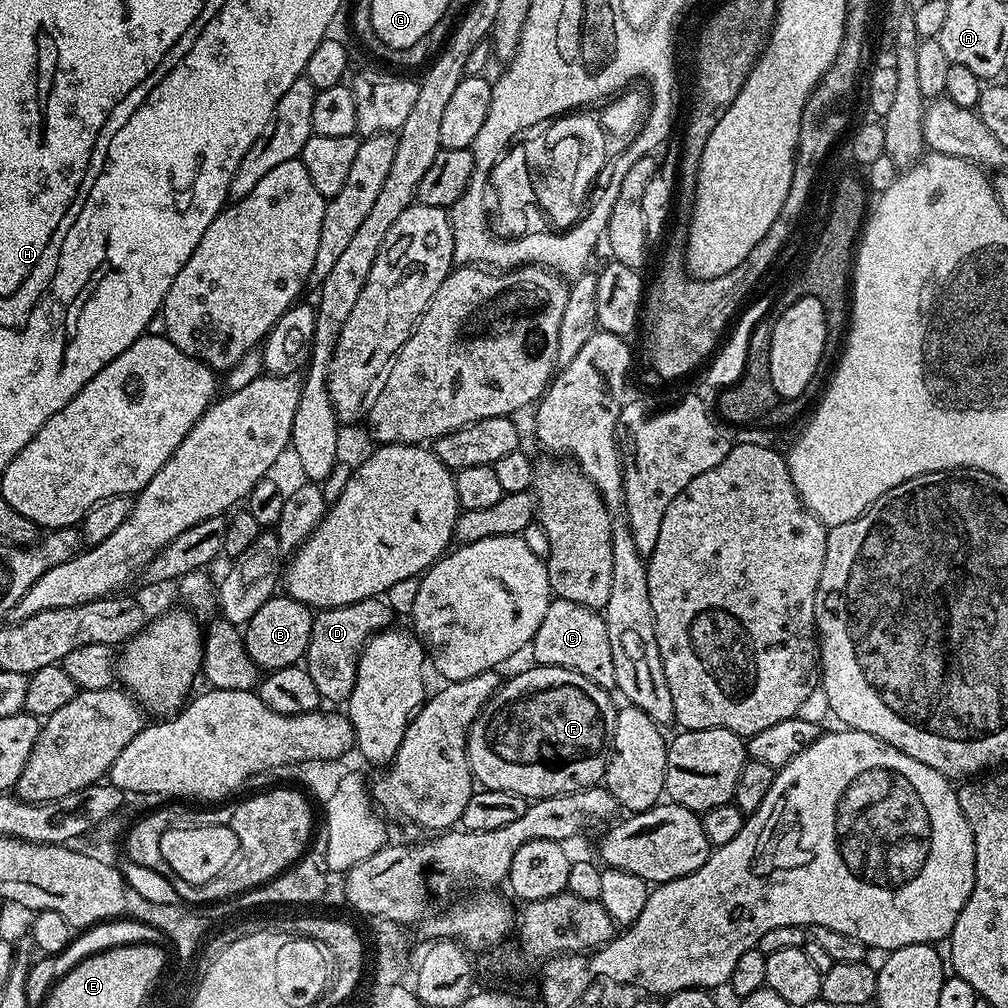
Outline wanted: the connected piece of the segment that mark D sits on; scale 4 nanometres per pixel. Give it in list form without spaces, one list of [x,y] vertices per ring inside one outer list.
[[[381,597],[363,599],[342,607],[319,609],[311,626],[310,642],[305,652],[304,666],[314,680],[314,686],[323,701],[347,701],[353,692],[357,676],[357,664],[366,642],[379,631],[389,627],[394,619],[392,608]]]

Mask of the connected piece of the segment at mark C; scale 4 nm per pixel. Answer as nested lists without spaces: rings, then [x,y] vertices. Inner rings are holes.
[[[553,599],[546,610],[546,618],[542,618],[542,626],[538,626],[534,634],[531,652],[537,665],[574,670],[598,686],[609,690],[616,687],[610,630],[606,630],[604,617],[597,609],[578,606],[578,602]]]

